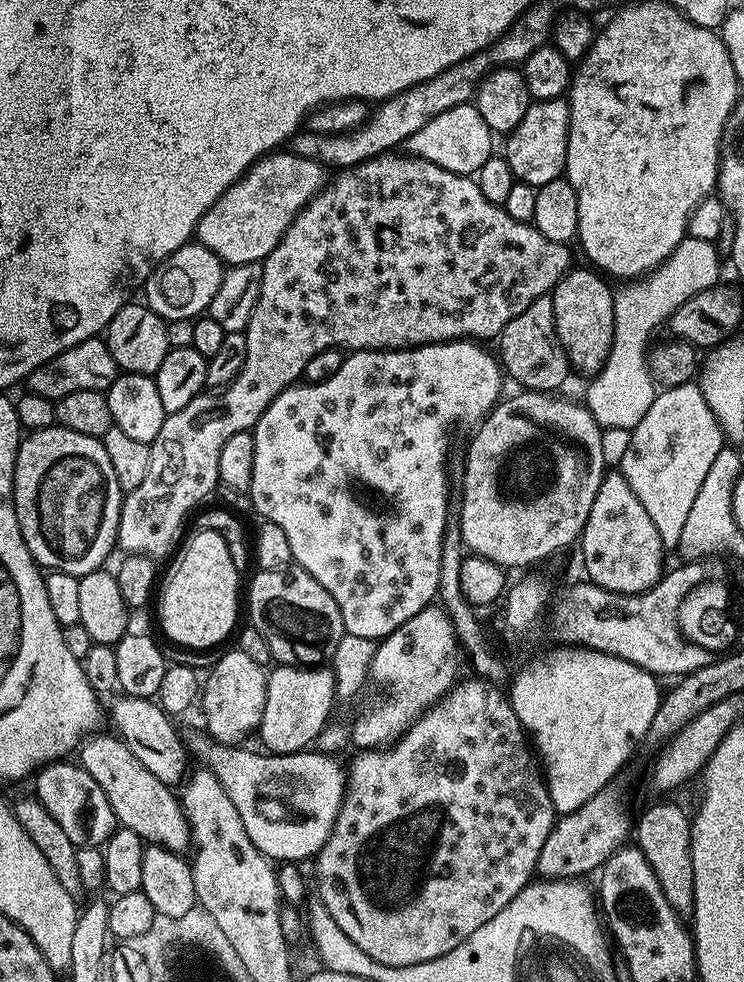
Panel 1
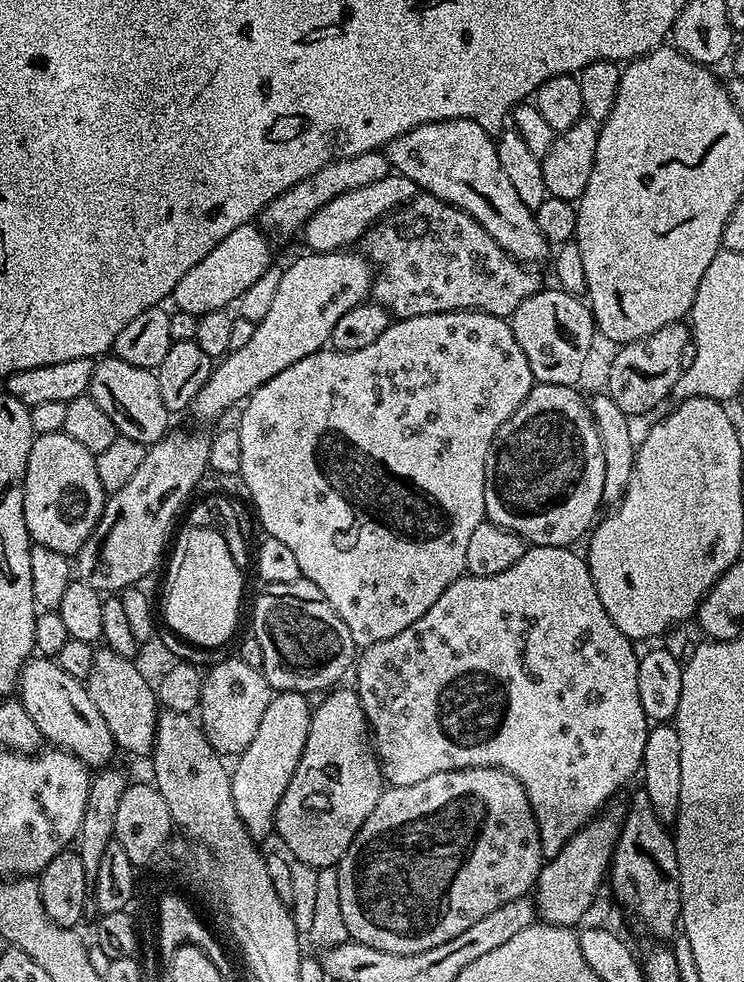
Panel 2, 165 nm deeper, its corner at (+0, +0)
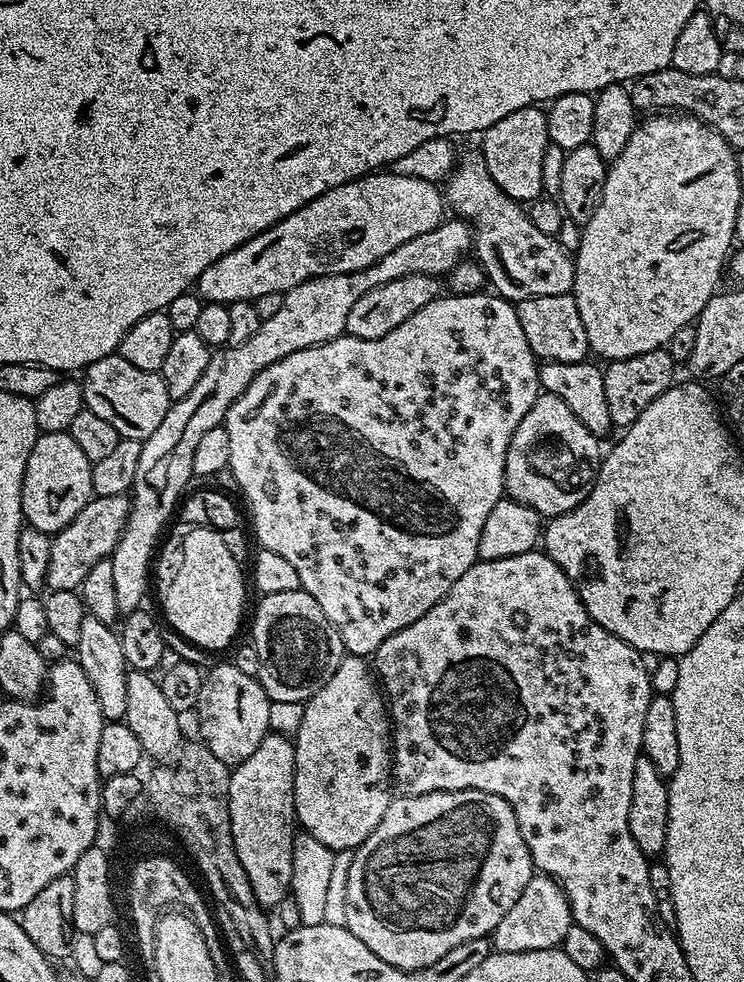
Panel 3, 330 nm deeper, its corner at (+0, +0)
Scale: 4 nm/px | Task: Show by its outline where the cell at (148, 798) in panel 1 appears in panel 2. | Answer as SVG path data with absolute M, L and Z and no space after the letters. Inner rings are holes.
M33 655L24 663L24 669L20 671L18 681L18 703L24 708L24 713L34 722L36 731L40 733L49 745L55 746L59 751L68 752L72 756L77 756L89 770L101 770L109 767L113 763L112 755L118 752L114 734L110 734L110 726L106 726L106 718L94 706L94 698L90 698L88 685L78 678L70 678L62 666L58 666L55 659Z

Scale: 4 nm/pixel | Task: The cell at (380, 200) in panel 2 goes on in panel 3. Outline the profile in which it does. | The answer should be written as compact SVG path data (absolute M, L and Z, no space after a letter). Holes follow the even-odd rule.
M380 170L346 182L334 190L326 190L318 198L294 210L294 214L282 218L265 232L230 250L230 254L218 258L218 262L206 266L198 281L198 292L209 304L229 305L243 300L254 302L262 298L262 294L285 293L319 276L366 270L374 266L378 258L386 258L390 250L398 250L402 242L410 242L410 238L418 238L418 234L437 228L445 216L446 200L437 185L418 178L406 178L391 170Z

